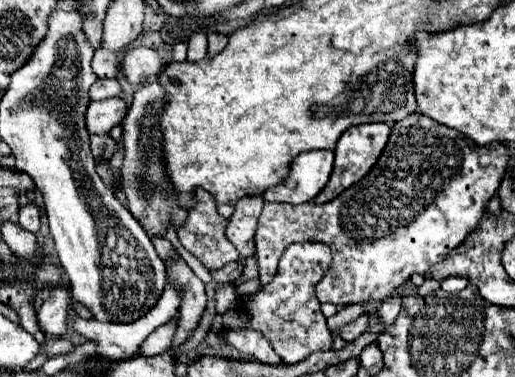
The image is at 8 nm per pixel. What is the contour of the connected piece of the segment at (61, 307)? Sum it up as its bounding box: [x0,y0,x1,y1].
[37,286,71,336]

